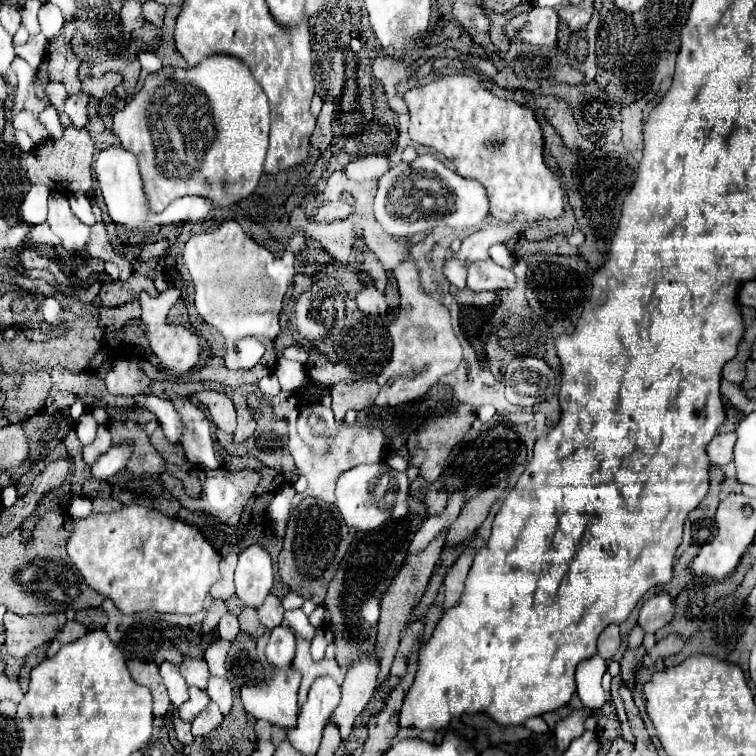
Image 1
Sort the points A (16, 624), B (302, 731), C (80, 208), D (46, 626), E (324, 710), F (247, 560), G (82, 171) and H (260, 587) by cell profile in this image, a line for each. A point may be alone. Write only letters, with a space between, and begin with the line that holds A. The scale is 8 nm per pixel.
A D
B E
C
F H
G

